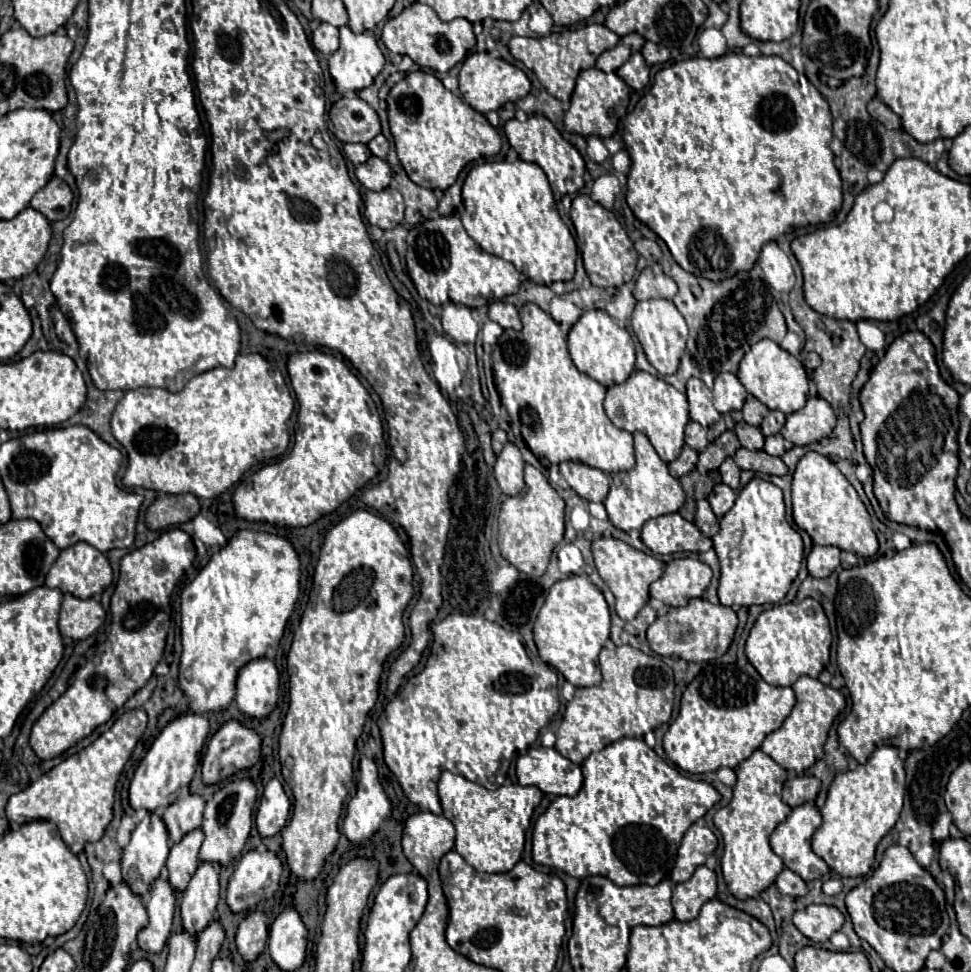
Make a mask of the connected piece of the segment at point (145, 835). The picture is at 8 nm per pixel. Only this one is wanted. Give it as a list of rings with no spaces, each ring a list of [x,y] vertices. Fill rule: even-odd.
[[[146,812],[146,816],[136,824],[130,842],[122,852],[122,876],[124,882],[134,888],[140,896],[148,890],[148,886],[160,876],[168,858],[168,830],[164,820],[156,812]]]

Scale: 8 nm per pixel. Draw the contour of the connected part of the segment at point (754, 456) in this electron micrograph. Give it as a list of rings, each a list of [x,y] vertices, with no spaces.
[[[738,448],[734,454],[734,462],[738,464],[740,470],[752,470],[752,472],[762,472],[762,474],[774,474],[774,476],[786,476],[788,466],[782,462],[782,458],[768,456],[764,450],[752,452],[746,448]]]

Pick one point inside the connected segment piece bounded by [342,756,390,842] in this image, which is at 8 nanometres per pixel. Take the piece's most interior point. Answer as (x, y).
(366, 811)

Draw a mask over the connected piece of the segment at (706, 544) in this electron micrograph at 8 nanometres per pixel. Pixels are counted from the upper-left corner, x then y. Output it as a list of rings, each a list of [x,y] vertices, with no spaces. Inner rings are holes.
[[[678,512],[648,520],[642,526],[640,538],[654,554],[706,552],[712,548],[712,540],[702,536],[700,530]]]

